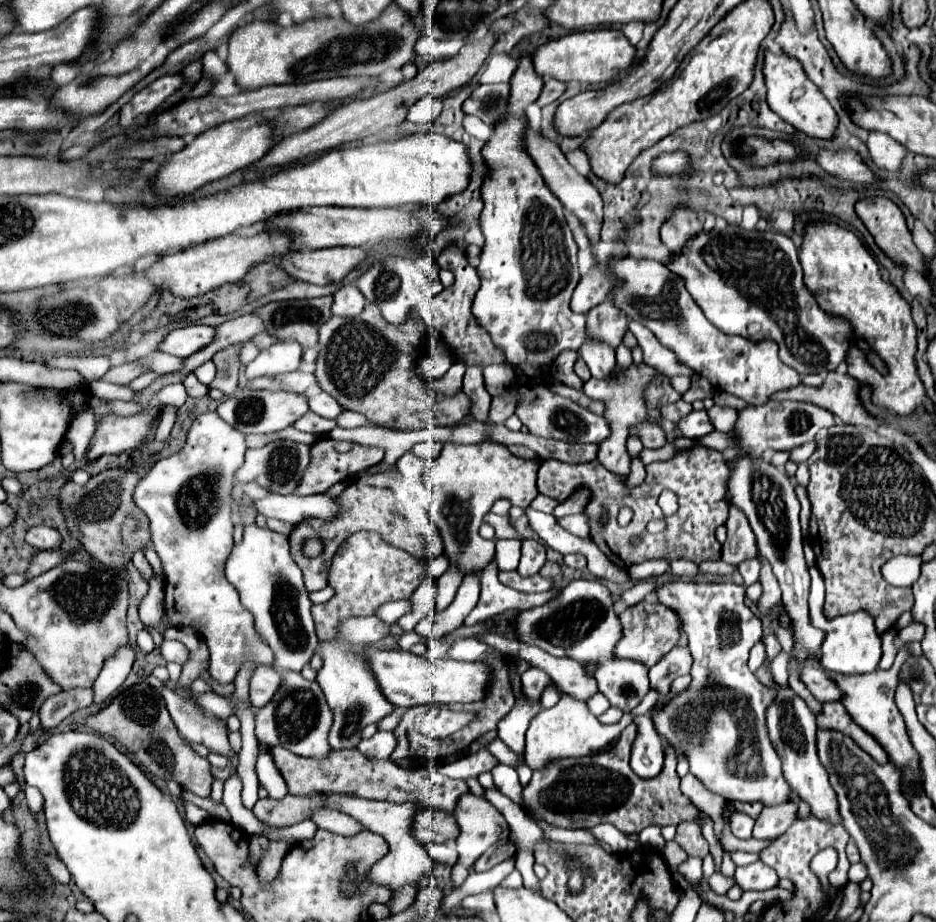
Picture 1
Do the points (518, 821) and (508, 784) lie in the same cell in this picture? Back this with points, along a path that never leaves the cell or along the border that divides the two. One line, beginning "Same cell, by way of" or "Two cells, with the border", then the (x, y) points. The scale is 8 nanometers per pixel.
Two cells, with the border (496, 789), (499, 789), (501, 794), (508, 796), (521, 810), (527, 811)

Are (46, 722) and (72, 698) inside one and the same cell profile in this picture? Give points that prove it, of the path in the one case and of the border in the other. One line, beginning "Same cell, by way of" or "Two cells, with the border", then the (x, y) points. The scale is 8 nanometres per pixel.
Same cell, by way of (65, 710)

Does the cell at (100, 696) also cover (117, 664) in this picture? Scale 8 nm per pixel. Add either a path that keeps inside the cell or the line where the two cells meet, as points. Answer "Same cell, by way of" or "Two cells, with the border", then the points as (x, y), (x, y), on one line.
Same cell, by way of (107, 680)

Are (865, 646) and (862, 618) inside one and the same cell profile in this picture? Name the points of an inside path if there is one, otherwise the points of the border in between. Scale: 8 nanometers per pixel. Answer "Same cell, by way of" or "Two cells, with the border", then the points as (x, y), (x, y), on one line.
Same cell, by way of (859, 632)

